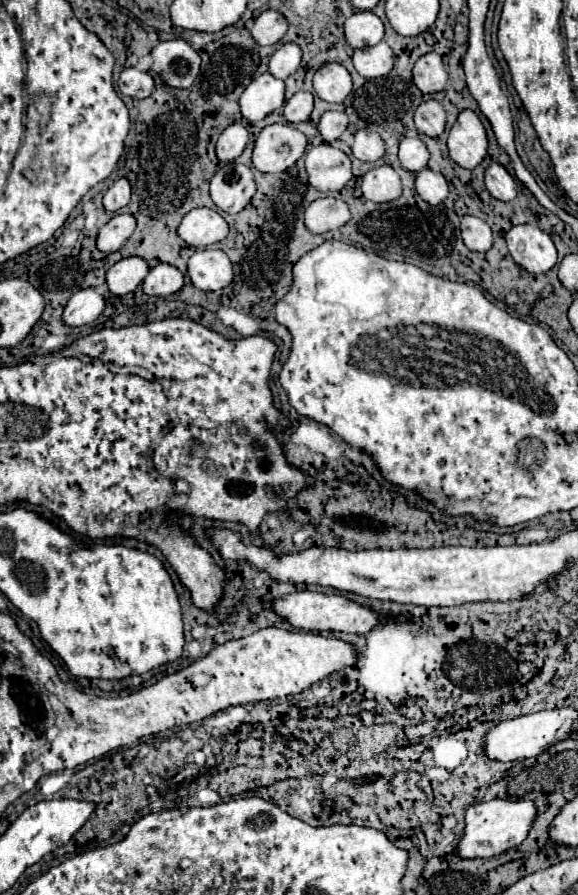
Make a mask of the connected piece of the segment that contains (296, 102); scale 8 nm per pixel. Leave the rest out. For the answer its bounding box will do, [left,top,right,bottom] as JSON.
[284,91,314,123]

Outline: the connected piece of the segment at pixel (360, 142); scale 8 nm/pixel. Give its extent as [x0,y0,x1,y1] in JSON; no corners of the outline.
[352,129,384,161]

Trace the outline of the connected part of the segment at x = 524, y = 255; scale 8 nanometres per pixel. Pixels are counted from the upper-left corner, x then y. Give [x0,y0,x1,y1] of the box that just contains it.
[506,225,556,273]

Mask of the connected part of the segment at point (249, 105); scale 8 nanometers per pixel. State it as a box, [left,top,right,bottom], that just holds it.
[240,73,284,121]

